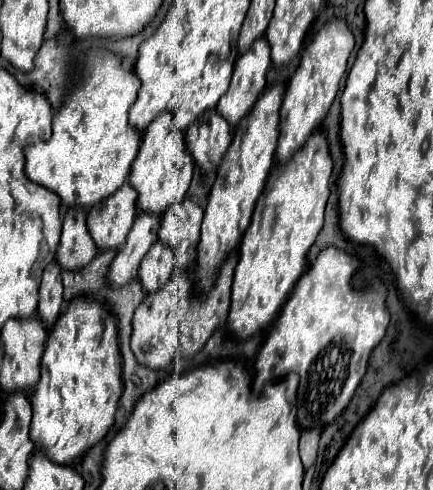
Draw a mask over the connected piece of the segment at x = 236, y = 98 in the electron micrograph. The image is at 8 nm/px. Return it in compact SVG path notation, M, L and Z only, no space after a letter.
M260 37L250 51L246 51L234 67L230 89L218 101L218 113L236 127L242 117L252 109L254 101L266 85L266 71L270 65L270 45Z

